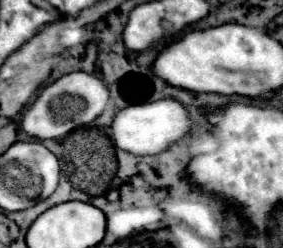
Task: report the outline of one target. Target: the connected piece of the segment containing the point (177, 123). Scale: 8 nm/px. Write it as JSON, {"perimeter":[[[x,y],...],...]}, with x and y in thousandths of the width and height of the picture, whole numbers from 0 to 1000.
{"perimeter":[[[562,403],[527,419],[463,419],[399,468],[392,492],[392,556],[413,573],[413,597],[463,621],[562,621],[590,605],[590,589],[640,548],[654,548],[675,516],[675,484],[661,444],[618,403]]]}

